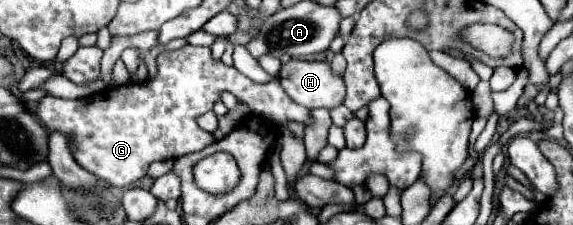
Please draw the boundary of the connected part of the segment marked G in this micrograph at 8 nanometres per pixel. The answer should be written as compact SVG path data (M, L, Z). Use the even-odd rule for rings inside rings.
M191 45L161 53L157 57L157 75L145 83L105 87L85 99L59 99L49 95L39 101L37 119L49 131L71 135L73 155L83 169L111 187L127 187L145 177L153 161L177 159L212 144L213 135L197 125L197 117L211 111L223 91L233 93L253 115L273 115L277 123L284 126L287 121L303 121L303 113L295 109L295 102L283 91L279 81L255 83L235 67L213 59L209 47Z

